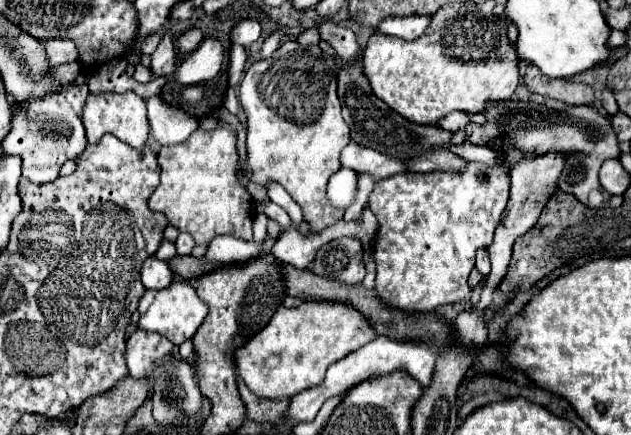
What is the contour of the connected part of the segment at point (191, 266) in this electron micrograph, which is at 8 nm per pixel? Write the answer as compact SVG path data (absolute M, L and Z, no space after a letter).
M175 255L175 257L169 261L169 267L173 269L175 275L187 277L187 279L201 275L201 259L195 259L195 257L191 257L191 255L185 255L185 257Z

